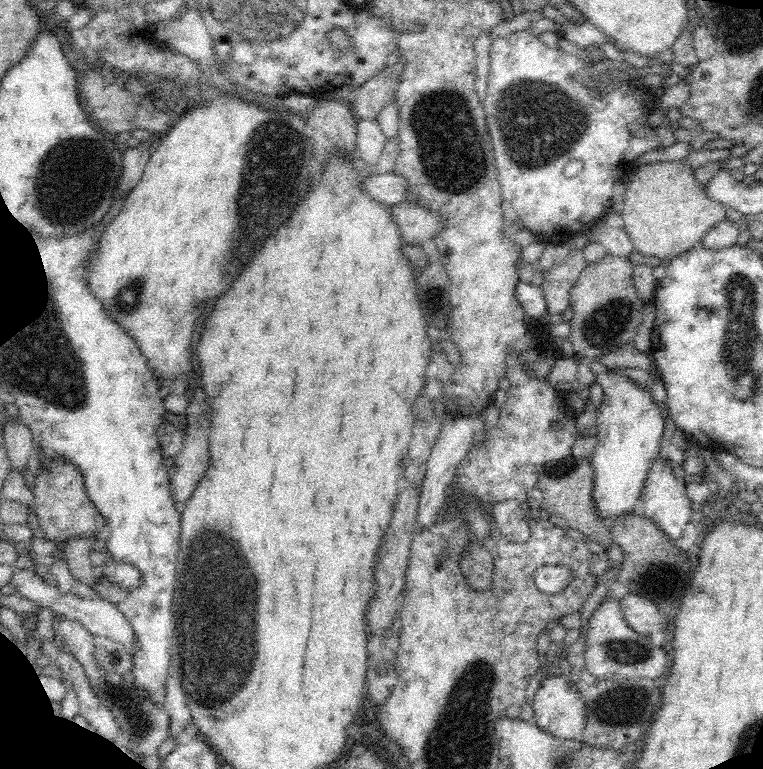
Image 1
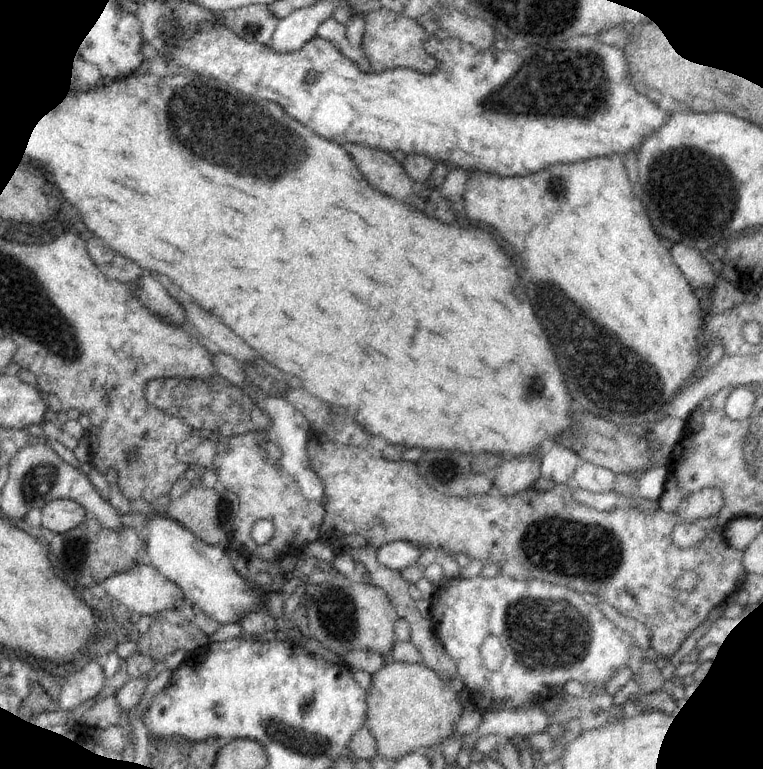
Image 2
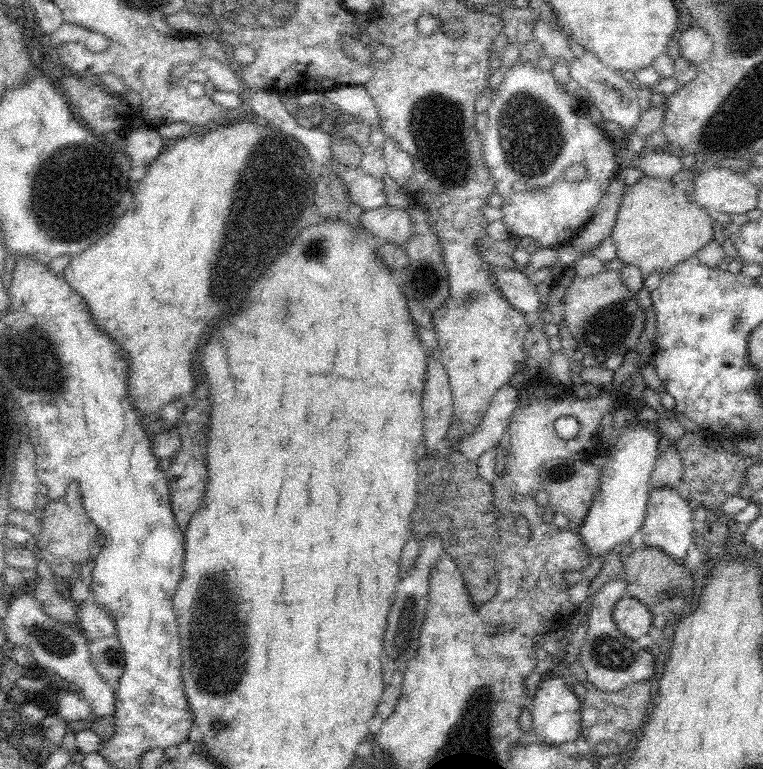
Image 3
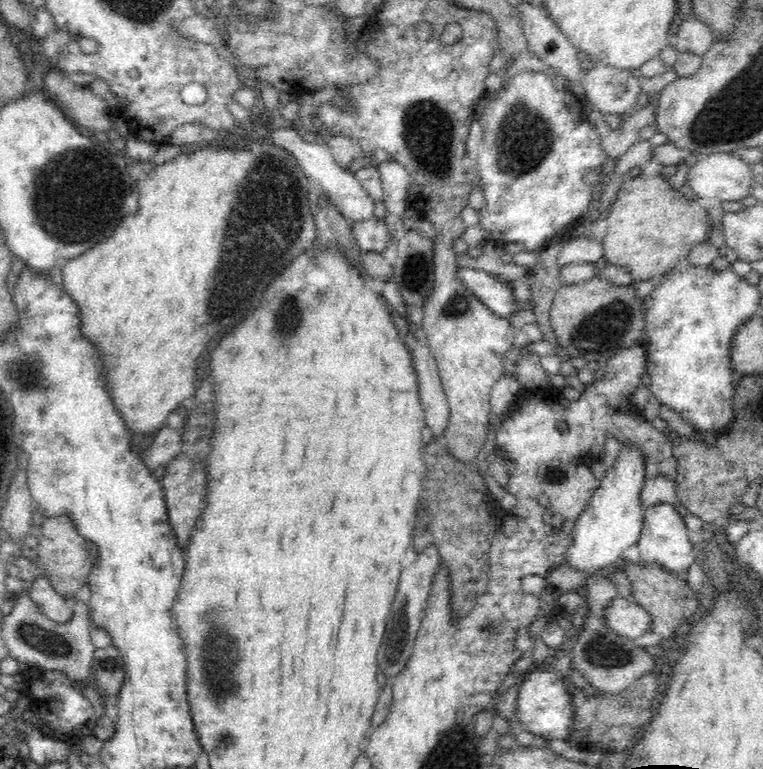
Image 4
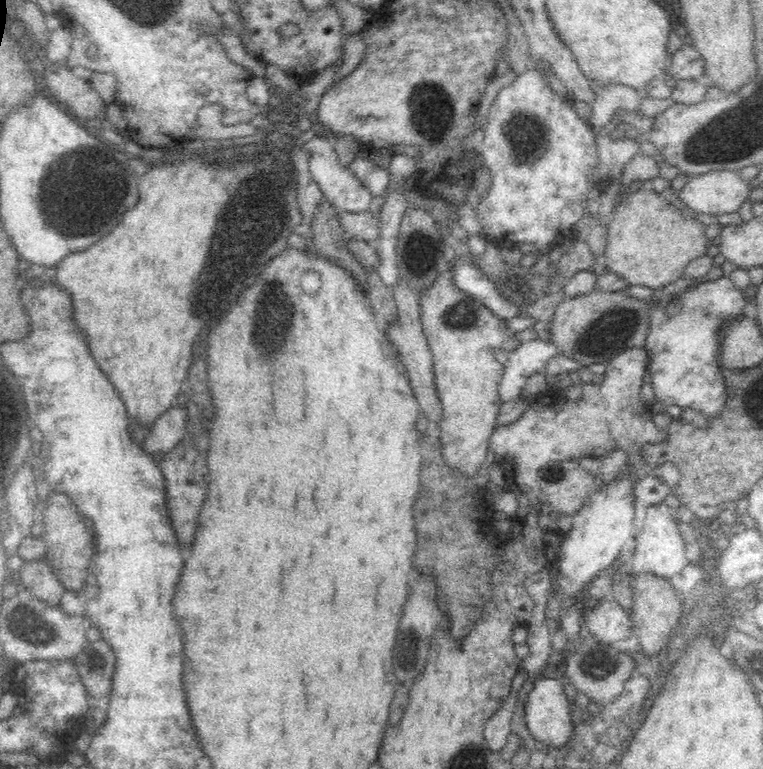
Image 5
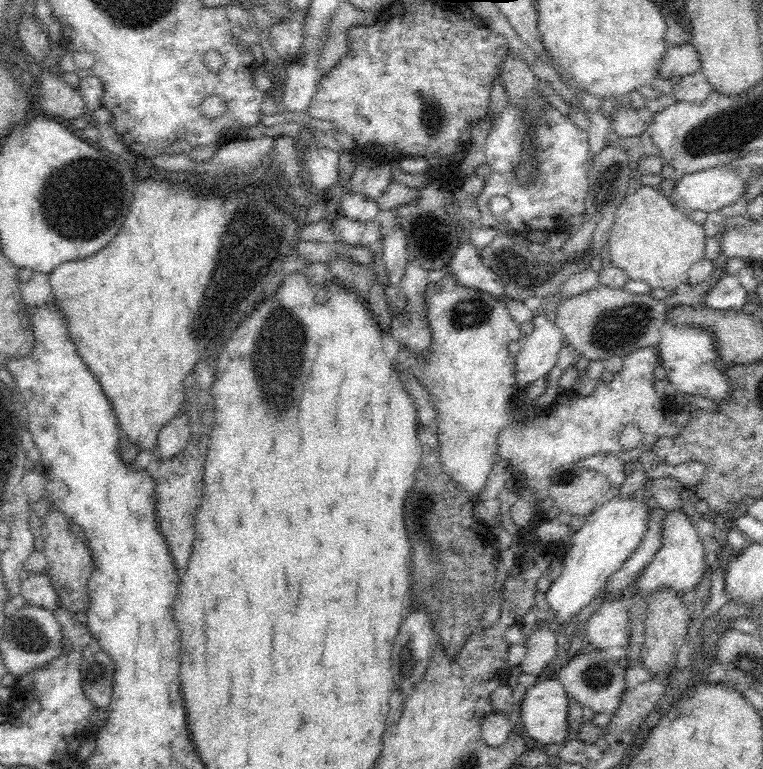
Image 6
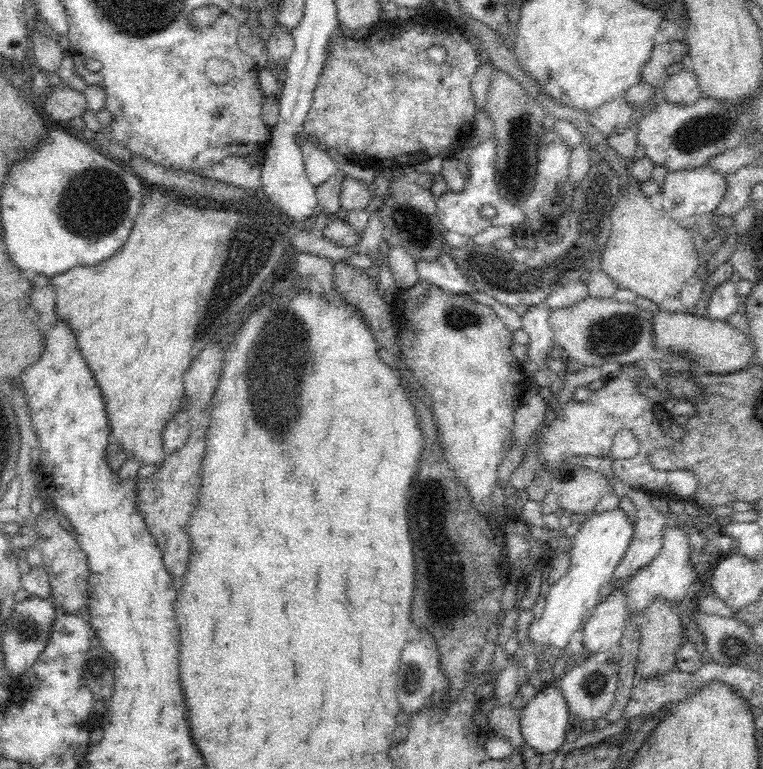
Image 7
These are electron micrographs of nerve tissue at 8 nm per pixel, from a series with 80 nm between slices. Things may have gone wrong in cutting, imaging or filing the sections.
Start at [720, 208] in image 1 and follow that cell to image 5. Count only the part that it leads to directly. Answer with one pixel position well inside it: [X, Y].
[647, 242]

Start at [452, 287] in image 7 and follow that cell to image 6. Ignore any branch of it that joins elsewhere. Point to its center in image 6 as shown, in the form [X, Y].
[470, 273]

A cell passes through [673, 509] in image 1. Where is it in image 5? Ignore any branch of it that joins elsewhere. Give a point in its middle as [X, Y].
[660, 548]

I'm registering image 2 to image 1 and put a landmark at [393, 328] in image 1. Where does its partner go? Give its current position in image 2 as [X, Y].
[422, 421]

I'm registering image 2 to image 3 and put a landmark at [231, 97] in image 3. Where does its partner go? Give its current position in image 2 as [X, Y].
[706, 373]

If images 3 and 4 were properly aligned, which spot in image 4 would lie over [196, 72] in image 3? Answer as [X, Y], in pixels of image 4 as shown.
[191, 76]

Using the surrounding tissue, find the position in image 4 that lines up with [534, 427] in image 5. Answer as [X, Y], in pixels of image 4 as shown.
[533, 427]

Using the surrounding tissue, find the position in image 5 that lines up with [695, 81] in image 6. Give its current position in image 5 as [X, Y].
[694, 90]

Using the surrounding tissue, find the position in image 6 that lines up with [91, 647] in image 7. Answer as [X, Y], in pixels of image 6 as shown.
[89, 656]

